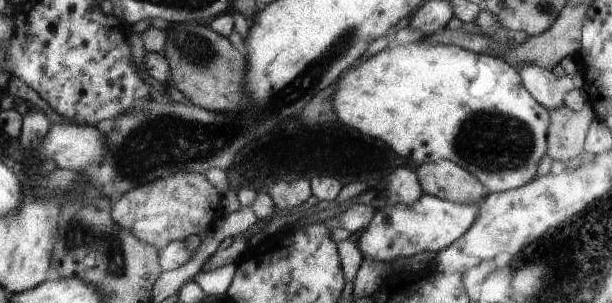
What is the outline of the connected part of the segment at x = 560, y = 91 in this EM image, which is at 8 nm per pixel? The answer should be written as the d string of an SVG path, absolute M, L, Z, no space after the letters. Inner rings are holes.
M534 65L522 67L520 70L517 68L517 71L530 94L548 110L556 110L565 105L563 103L565 94L573 90L583 91L586 82L581 73L558 77L552 70Z

